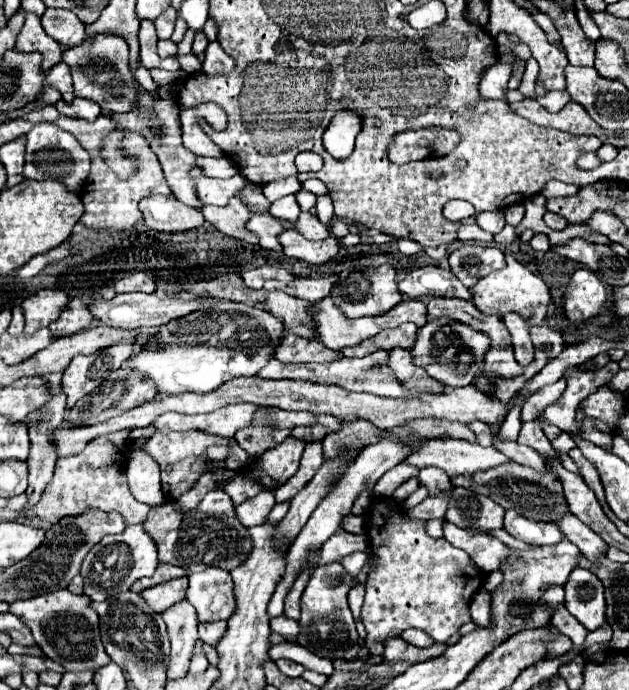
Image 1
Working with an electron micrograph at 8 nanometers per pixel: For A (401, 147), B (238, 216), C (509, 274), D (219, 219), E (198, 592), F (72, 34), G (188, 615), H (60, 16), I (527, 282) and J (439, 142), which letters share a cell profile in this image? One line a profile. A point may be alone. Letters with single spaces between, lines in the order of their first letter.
A J
B D
C I
E
F H
G

